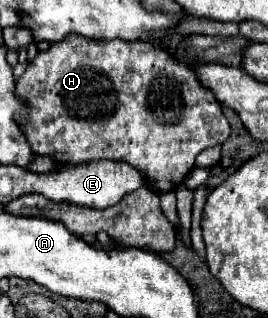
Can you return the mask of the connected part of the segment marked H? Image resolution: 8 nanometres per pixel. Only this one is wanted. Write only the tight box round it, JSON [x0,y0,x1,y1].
[16,34,230,192]

